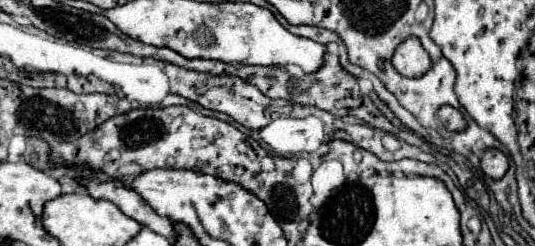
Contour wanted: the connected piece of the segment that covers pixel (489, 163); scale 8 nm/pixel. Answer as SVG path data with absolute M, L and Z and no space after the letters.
M486 151L482 155L482 171L490 179L502 179L508 171L508 157L500 151Z

